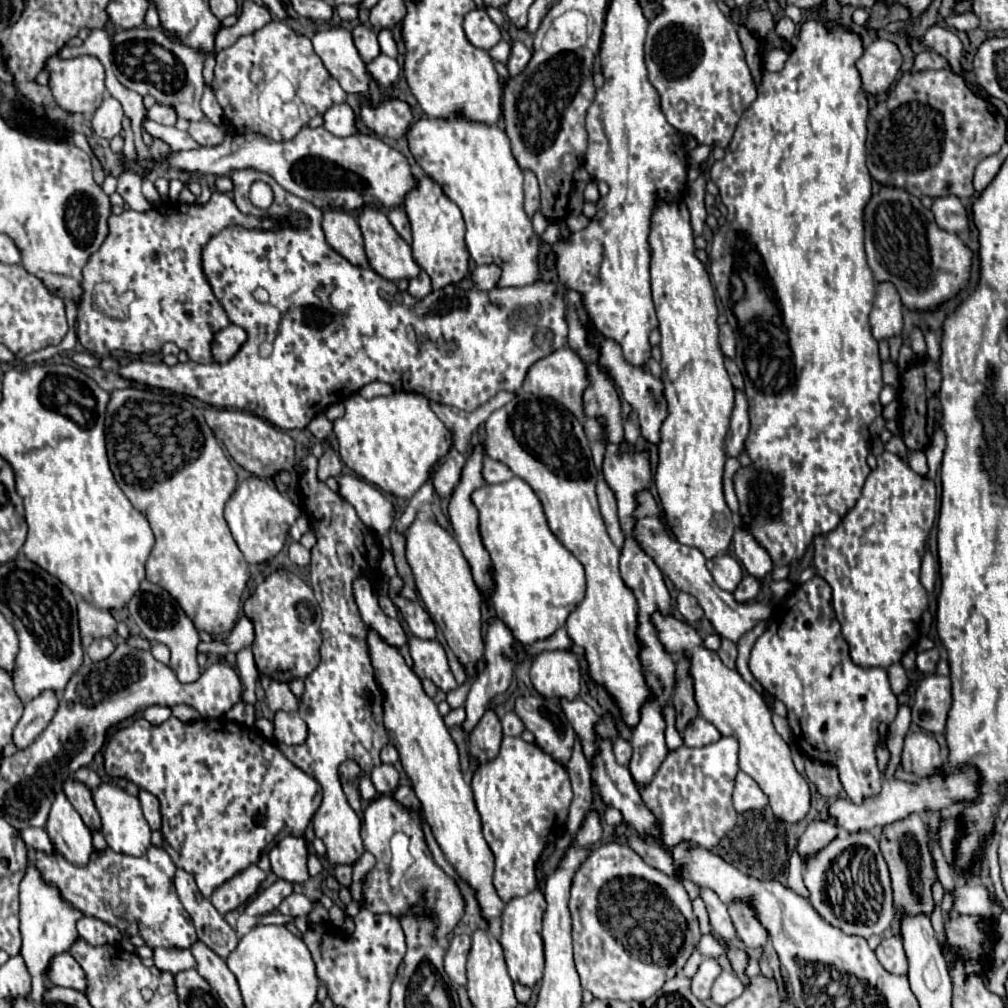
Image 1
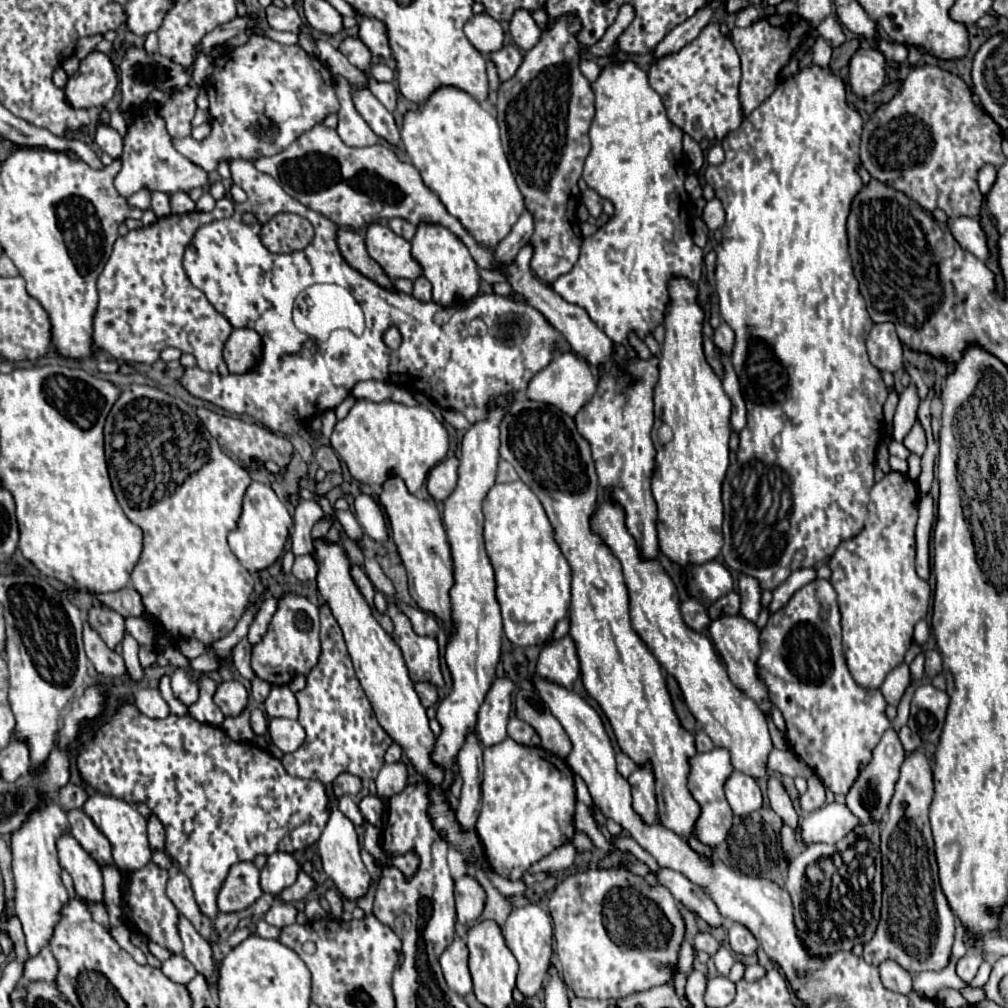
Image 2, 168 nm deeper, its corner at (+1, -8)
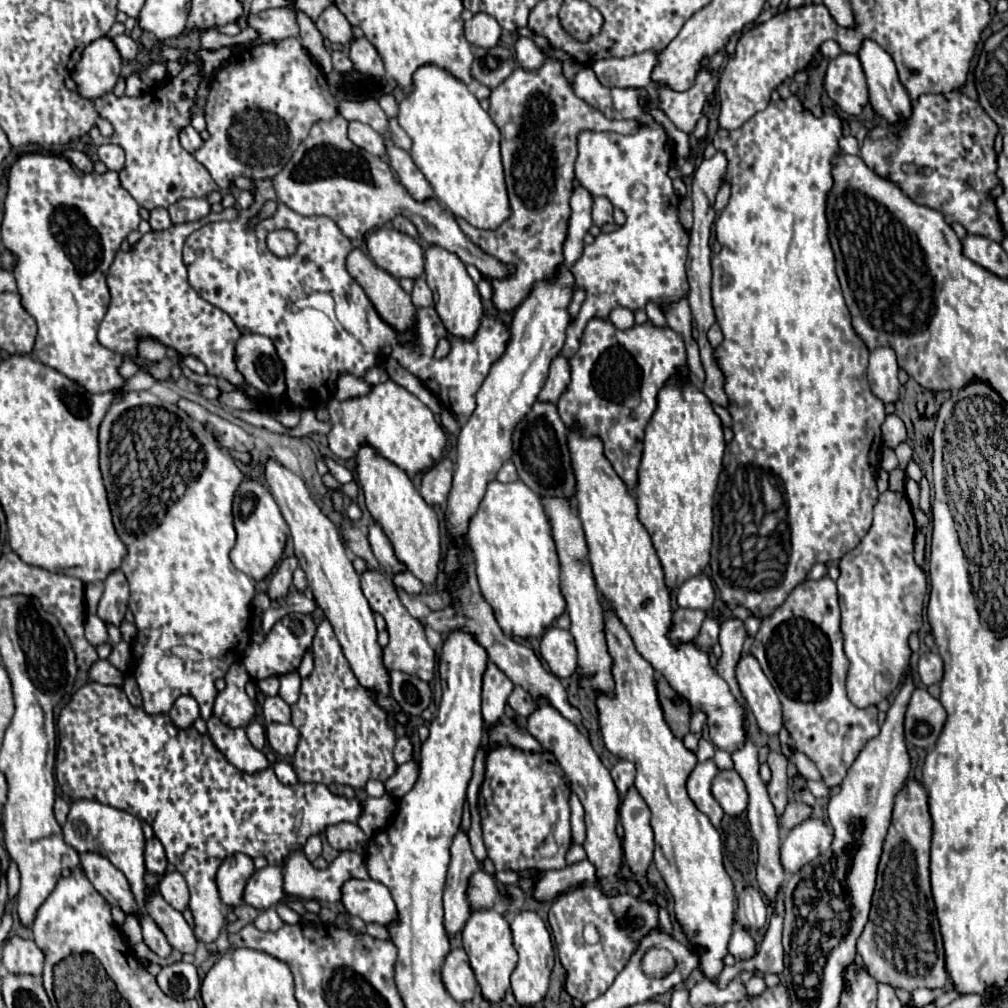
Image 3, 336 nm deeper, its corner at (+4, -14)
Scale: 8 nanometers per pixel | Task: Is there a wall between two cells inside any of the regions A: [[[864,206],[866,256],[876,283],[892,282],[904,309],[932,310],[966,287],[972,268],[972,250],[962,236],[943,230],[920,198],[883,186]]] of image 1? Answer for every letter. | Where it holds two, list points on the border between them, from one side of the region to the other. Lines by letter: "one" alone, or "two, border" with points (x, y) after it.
A: one

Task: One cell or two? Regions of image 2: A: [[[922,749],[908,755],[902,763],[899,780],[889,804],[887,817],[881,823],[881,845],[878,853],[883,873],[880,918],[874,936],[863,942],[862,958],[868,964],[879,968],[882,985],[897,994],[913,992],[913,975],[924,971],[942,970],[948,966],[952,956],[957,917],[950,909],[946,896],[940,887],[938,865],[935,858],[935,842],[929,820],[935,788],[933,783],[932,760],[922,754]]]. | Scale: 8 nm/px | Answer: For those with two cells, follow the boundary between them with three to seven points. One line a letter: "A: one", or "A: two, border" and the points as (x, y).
A: two, border (876, 966), (881, 961), (892, 959), (913, 974)

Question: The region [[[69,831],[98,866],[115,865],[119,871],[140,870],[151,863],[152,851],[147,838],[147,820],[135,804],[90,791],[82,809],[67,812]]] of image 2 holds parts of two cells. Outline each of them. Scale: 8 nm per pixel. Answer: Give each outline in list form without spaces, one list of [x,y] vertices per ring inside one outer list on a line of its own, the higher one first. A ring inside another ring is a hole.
[[[90,791],[81,810],[89,816],[96,828],[108,838],[111,852],[113,852],[113,861],[119,871],[140,870],[143,866],[151,863],[152,851],[149,848],[147,838],[147,820],[138,812],[135,804],[124,802],[124,800],[113,798],[113,796],[105,796],[101,792]]]
[[[81,809],[67,812],[69,831],[73,838],[86,850],[98,866],[115,865],[108,838],[96,828],[94,822]]]

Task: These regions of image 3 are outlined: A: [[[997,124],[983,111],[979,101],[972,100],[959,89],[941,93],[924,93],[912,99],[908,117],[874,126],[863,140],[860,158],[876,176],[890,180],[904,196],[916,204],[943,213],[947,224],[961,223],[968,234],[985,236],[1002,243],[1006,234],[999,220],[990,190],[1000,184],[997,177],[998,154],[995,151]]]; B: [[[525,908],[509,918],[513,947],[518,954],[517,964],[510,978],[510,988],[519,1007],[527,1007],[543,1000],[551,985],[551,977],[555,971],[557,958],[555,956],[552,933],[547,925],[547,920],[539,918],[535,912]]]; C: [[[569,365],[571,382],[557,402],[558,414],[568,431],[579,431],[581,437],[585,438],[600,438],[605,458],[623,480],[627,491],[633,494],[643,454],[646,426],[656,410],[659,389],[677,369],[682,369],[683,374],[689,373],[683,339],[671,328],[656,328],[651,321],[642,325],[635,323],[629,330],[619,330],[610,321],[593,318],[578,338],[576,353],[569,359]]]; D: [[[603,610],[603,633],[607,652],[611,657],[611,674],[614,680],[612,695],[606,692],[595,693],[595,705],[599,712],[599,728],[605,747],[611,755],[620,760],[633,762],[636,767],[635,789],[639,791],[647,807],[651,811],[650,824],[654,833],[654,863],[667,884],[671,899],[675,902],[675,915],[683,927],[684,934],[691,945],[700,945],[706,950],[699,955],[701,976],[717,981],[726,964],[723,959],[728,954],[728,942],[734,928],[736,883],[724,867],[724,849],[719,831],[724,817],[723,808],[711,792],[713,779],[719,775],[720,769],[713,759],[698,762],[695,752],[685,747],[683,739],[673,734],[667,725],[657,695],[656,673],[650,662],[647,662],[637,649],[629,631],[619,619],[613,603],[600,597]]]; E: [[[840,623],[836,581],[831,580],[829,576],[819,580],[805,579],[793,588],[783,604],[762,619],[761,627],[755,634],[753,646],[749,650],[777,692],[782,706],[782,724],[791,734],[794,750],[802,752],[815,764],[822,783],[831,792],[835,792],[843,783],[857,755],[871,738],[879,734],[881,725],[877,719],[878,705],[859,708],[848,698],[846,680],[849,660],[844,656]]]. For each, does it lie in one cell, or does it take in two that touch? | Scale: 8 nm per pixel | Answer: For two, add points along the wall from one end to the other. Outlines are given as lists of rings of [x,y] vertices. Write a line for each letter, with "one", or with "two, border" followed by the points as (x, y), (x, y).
A: one
B: one
C: one
D: two, border (698, 762), (686, 779), (686, 792), (693, 803), (718, 830)
E: one

